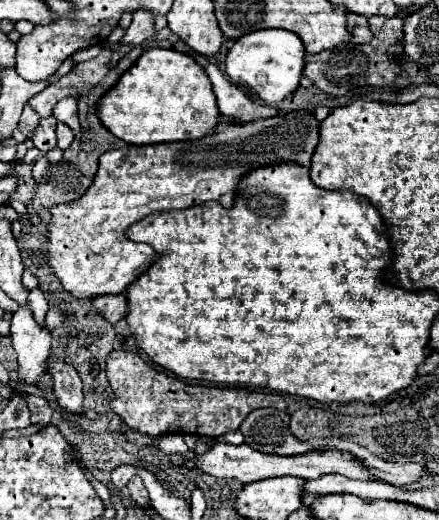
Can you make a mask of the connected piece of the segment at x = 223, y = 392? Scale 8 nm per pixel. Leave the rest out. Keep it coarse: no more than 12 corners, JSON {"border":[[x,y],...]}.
{"border":[[111,352],[111,410],[143,434],[239,430],[279,394],[189,384]]}

